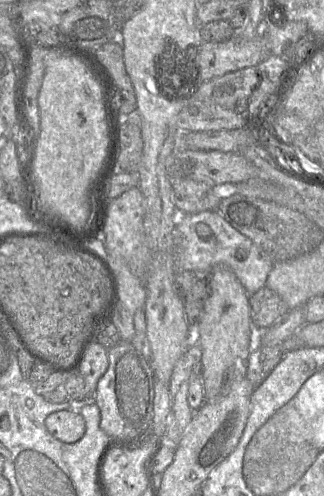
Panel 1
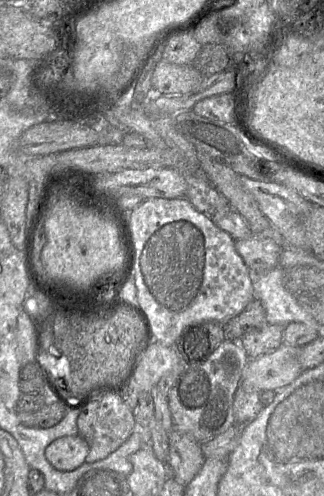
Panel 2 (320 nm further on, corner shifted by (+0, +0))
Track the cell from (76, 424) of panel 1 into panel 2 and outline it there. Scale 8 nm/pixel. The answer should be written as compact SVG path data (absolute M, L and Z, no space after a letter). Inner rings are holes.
M80 436L60 437L45 449L48 462L59 471L73 471L83 463L89 453L89 445Z

